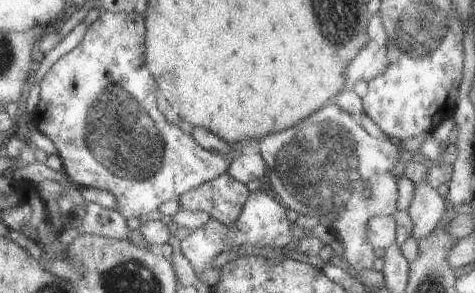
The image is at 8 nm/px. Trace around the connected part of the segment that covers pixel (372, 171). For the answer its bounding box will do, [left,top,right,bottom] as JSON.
[258,106,403,270]

